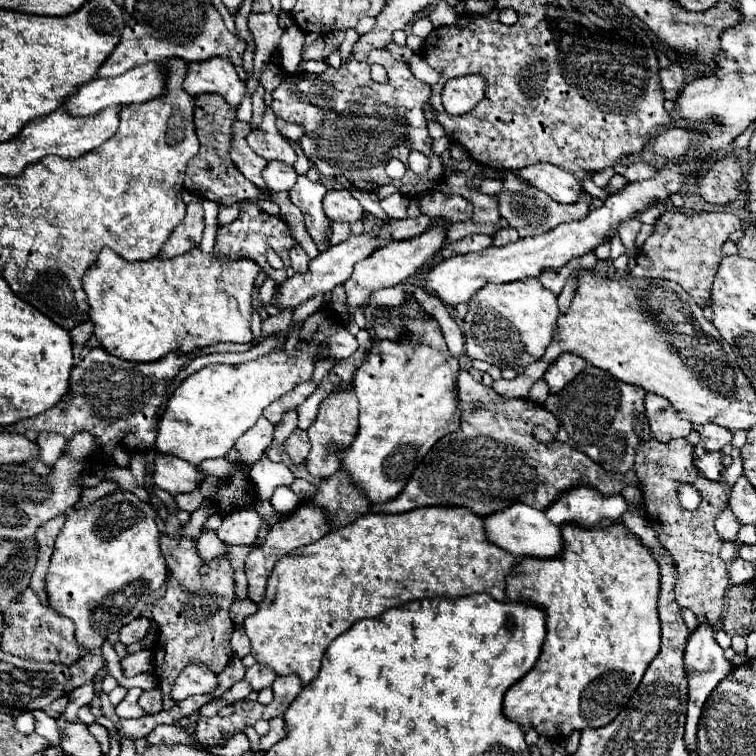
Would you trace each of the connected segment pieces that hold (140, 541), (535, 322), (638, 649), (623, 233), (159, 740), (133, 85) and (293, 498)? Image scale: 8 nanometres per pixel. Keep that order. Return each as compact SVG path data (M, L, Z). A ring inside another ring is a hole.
M129 492L105 496L91 506L67 514L65 526L55 540L51 566L47 570L47 594L49 606L57 614L73 618L79 646L101 646L111 632L117 632L121 626L137 618L151 596L165 584L167 564L159 548L159 528L155 520L157 510L147 502L131 500Z
M537 278L487 284L469 300L469 312L463 318L465 352L471 358L485 360L499 368L527 366L545 354L557 316L555 294L543 288Z
M617 520L617 526L609 526L609 530L601 530L601 528L583 528L579 524L561 524L561 536L563 536L563 550L559 556L555 558L533 558L533 556L521 556L519 562L515 564L513 572L507 578L507 598L513 602L533 602L537 606L541 606L547 614L547 636L543 642L543 650L539 660L535 662L535 666L529 670L529 674L525 674L525 678L517 680L505 694L505 702L503 702L503 712L507 718L517 720L523 730L527 730L529 726L533 726L539 734L547 734L549 738L557 738L563 736L567 738L573 730L583 730L583 728L601 728L605 724L609 724L629 702L631 694L637 690L647 666L651 664L651 660L657 656L659 652L659 636L661 636L661 624L657 618L657 594L659 594L659 574L657 574L657 562L651 556L651 552L641 544L639 536L635 536L633 532L629 532L629 528Z
M637 218L625 220L619 225L619 236L627 248L625 255L627 255L628 258L635 255L637 252L634 247L634 242L640 231L641 225L641 221Z
M169 724L169 726L157 726L149 736L149 744L193 744L197 746L199 742L185 732L179 724Z
M149 62L149 64L137 66L137 68L121 74L121 76L115 76L115 78L93 78L91 82L81 84L79 90L63 102L63 108L65 108L65 112L69 112L69 116L87 118L87 116L99 114L101 110L105 110L109 106L147 102L151 98L157 98L163 94L163 86L165 86L163 70L157 66L157 62Z
M279 486L273 496L271 496L271 504L281 512L281 514L291 514L293 510L297 510L297 506L301 504L299 496L293 494L287 486Z

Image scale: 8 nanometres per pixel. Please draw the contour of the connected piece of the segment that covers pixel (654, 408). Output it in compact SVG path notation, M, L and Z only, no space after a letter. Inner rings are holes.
M649 392L645 396L645 412L647 412L651 432L659 442L669 442L673 438L685 438L693 430L693 424L677 416L677 410L673 410L669 402L665 402L665 398L657 394Z

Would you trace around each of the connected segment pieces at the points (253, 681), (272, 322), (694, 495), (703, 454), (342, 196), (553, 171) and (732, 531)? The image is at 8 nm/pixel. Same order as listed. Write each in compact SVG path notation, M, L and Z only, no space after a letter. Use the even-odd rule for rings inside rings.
M255 664L255 666L251 666L251 668L245 670L245 680L247 680L247 682L251 684L251 688L257 690L257 692L263 690L263 688L267 688L267 686L271 686L275 678L277 678L277 674L275 674L271 668L261 666L261 664Z
M283 310L276 316L267 316L265 320L263 320L263 336L267 336L267 334L277 334L277 332L285 332L287 330L287 326L289 326L289 322L292 321L292 310Z
M679 482L677 486L679 486L677 498L679 498L681 506L687 508L687 510L695 510L697 504L701 504L701 492L697 492L691 484L681 484L681 482Z
M701 442L695 446L695 466L705 474L705 478L709 480L723 480L725 476L725 466L721 464L723 452L715 452L709 454L705 450L705 446L701 446Z
M329 190L323 202L325 214L335 222L357 222L363 218L363 206L351 196L349 190Z
M533 164L515 170L517 178L529 182L533 188L547 192L557 202L575 202L577 194L583 192L581 182L571 172L565 172L553 164Z
M723 510L717 520L715 520L715 528L719 532L719 536L727 542L735 542L737 540L737 532L739 532L739 522L733 516L731 510Z

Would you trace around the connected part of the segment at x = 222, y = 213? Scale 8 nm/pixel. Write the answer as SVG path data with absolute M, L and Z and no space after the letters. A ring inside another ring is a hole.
M235 204L235 206L221 206L219 210L219 226L225 226L229 222L233 222L241 212L241 204Z

